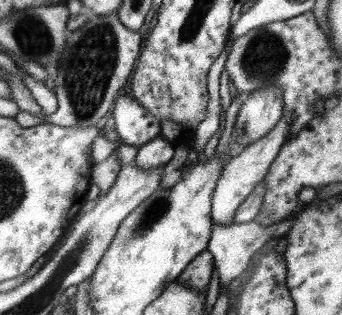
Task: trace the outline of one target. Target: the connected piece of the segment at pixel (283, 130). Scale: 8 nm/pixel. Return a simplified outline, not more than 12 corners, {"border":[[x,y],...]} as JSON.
{"border":[[291,116],[223,167],[211,218],[225,225],[264,180]]}

